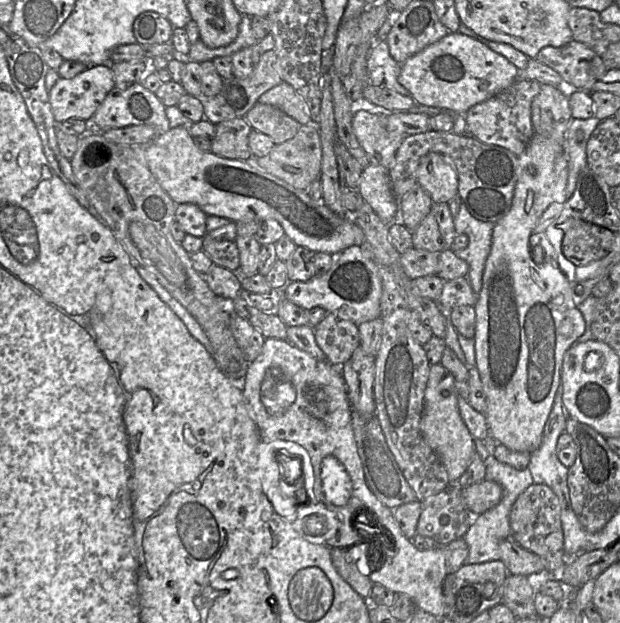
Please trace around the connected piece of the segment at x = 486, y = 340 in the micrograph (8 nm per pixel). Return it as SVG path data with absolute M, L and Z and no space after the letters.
M534 133L526 149L517 157L517 182L514 189L511 207L508 213L494 224L492 232L491 250L485 262L483 282L475 304L475 367L477 368L486 396L487 408L483 414L490 437L498 444L510 450L533 453L541 444L544 426L552 410L556 392L561 384L561 370L565 352L577 342L585 332L585 320L572 299L572 290L566 274L558 263L558 256L546 236L546 229L553 223L564 208L567 200L565 189L568 178L568 165L565 149L553 137L546 137Z

